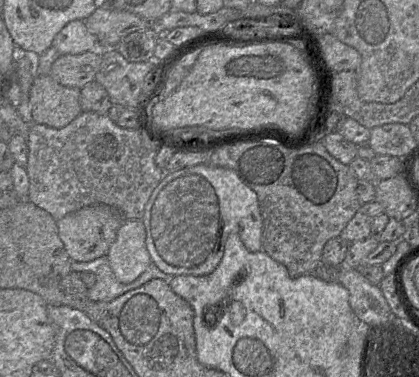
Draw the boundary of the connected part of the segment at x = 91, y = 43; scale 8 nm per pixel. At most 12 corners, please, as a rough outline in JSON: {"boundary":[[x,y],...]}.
{"boundary":[[85,20],[70,21],[52,42],[60,55],[99,49]]}

